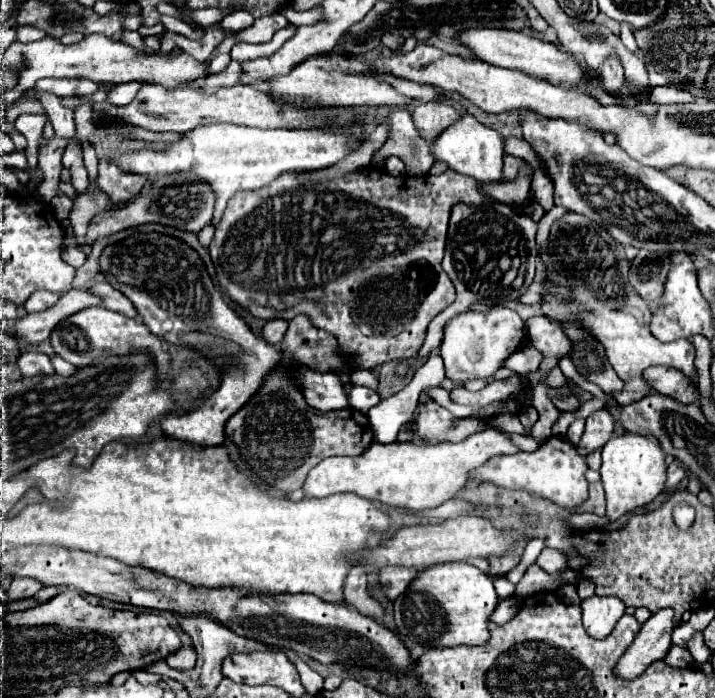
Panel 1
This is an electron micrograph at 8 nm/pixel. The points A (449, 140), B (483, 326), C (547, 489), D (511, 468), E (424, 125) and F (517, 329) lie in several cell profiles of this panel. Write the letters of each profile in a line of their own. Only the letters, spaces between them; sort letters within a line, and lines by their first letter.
A
B F
C D
E

